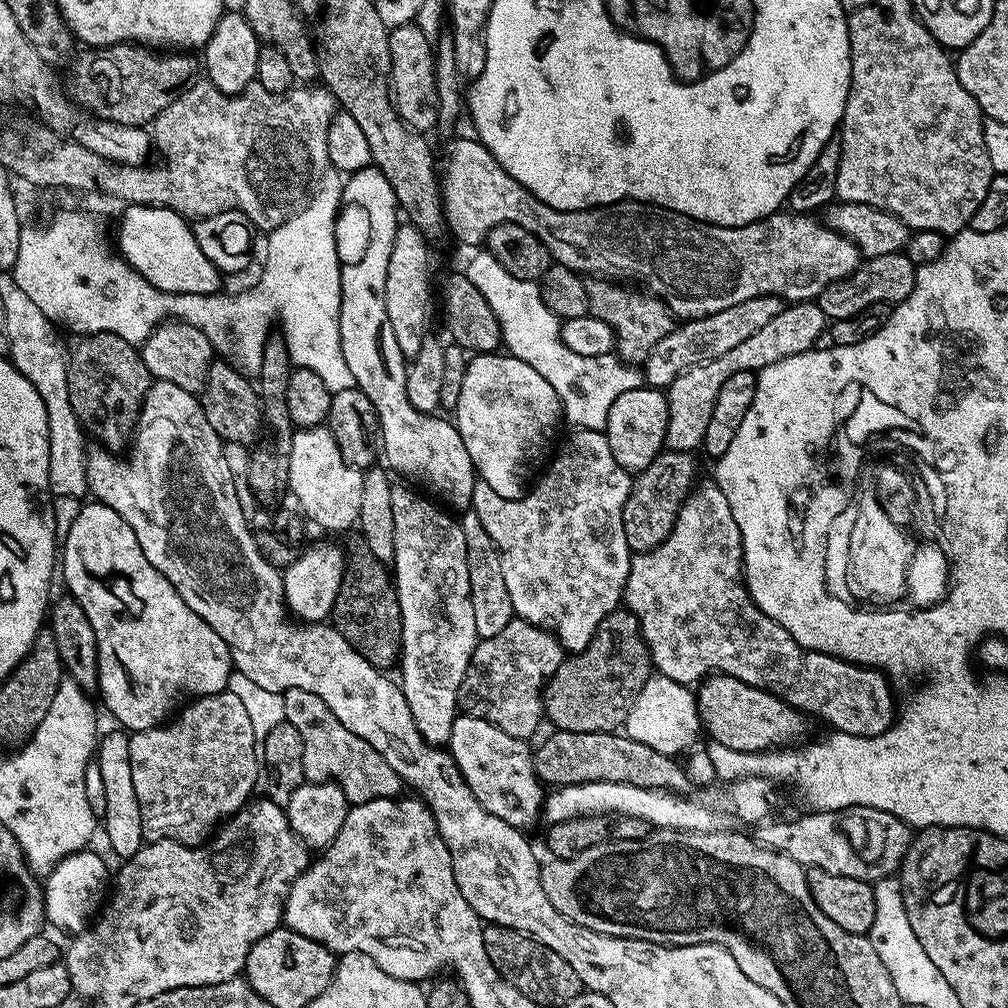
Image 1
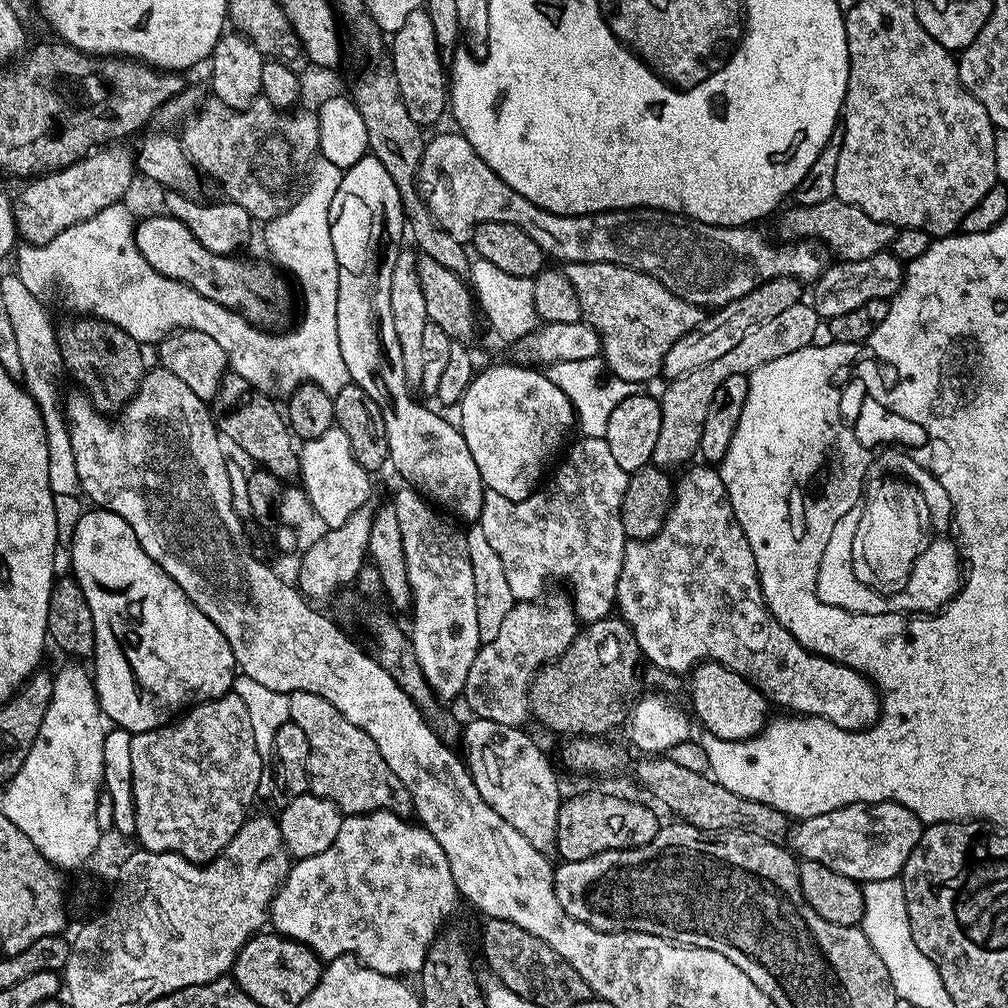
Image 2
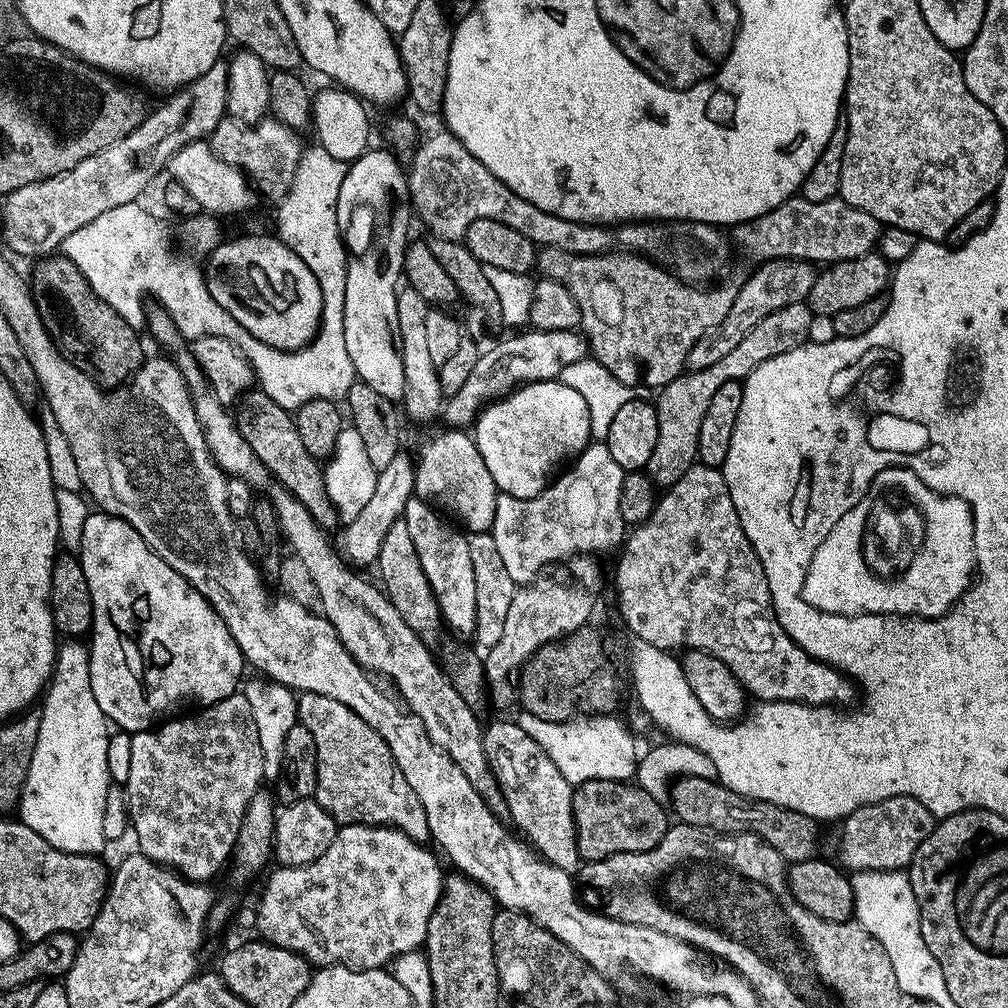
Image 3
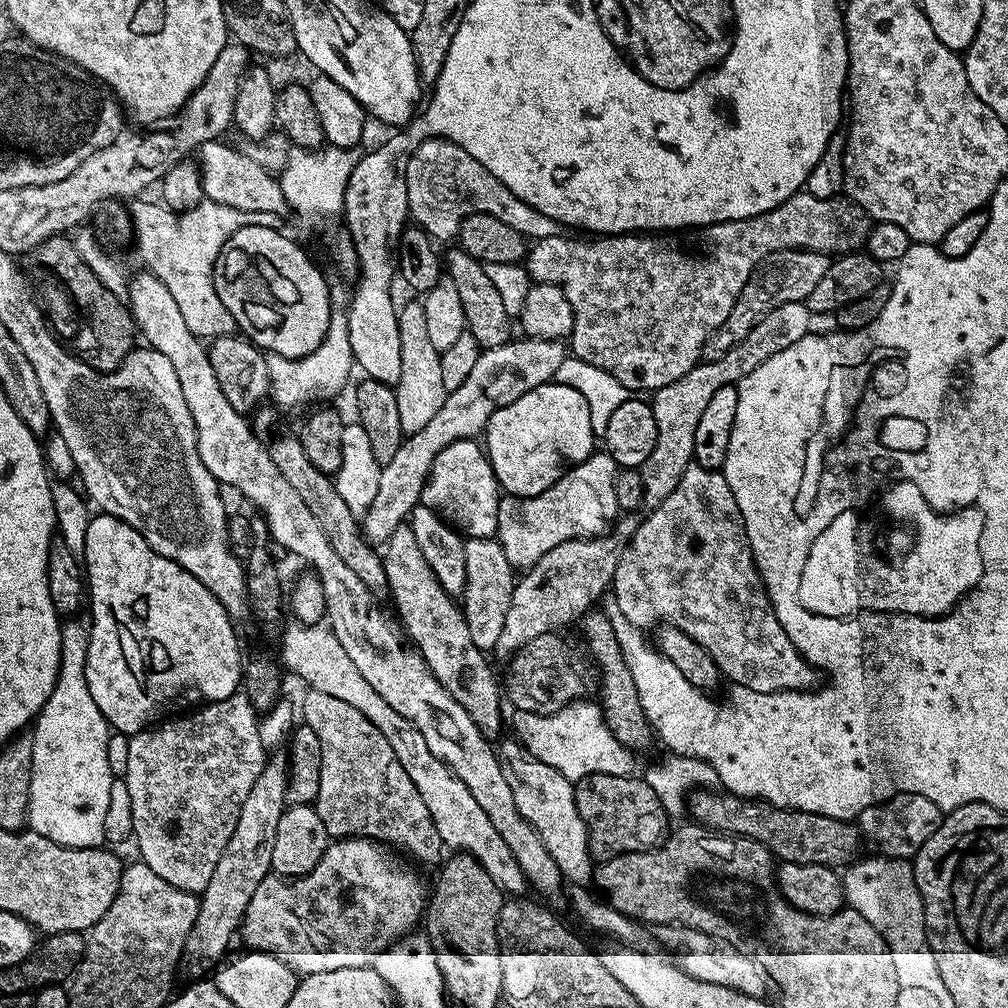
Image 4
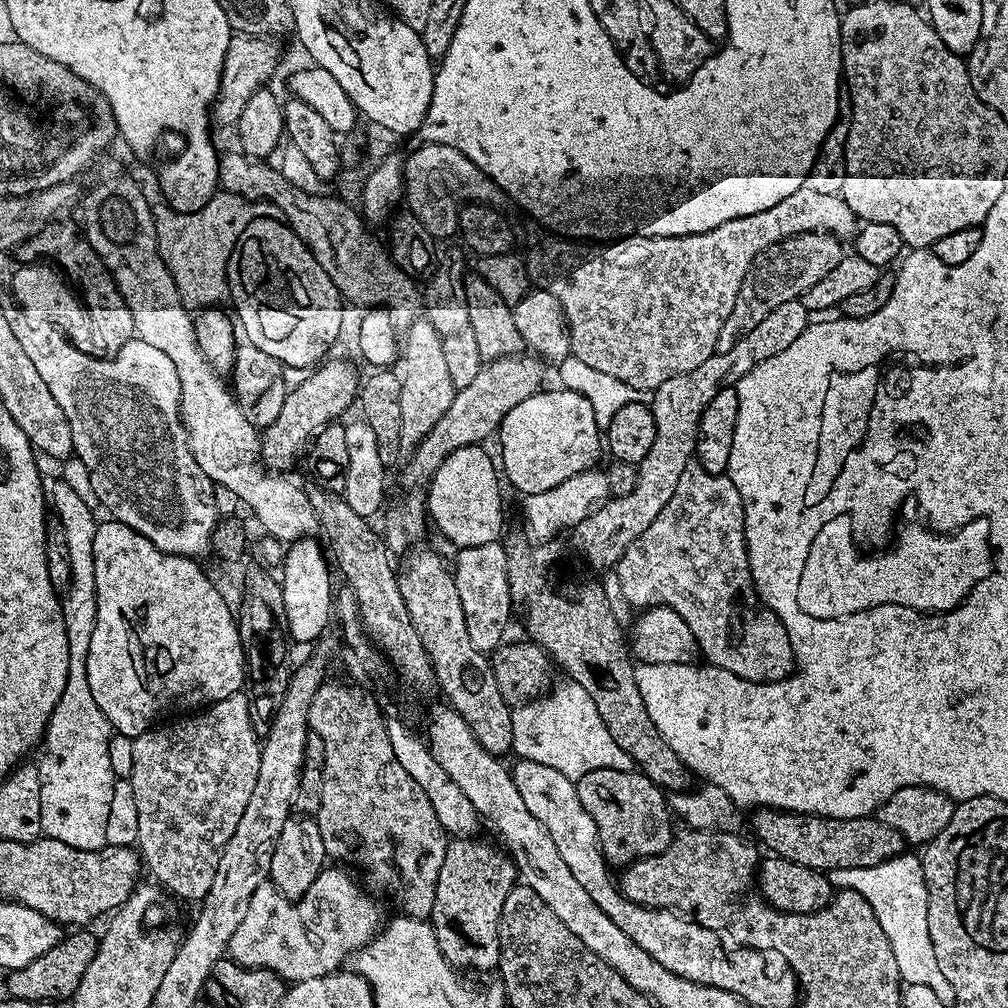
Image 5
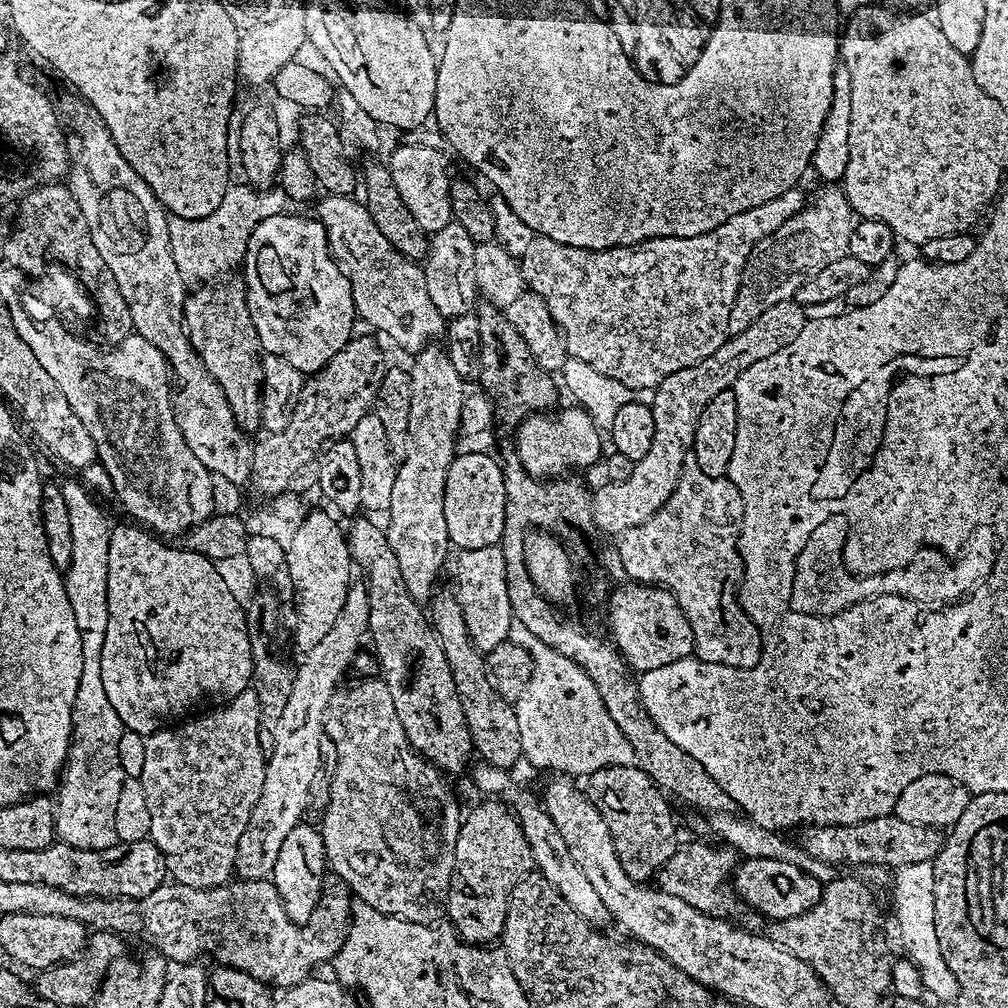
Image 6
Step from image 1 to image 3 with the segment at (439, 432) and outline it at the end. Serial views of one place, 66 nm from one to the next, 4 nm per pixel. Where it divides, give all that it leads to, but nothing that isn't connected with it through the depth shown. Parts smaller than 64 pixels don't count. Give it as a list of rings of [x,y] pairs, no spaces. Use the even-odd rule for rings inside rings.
[[[373,147],[371,150],[361,154],[357,160],[348,164],[348,173],[342,181],[341,189],[338,193],[337,202],[337,220],[340,223],[340,233],[343,236],[344,247],[347,248],[347,255],[351,260],[351,267],[348,269],[348,281],[346,287],[346,299],[344,302],[344,315],[346,317],[346,341],[349,350],[350,361],[352,361],[354,370],[356,371],[356,379],[359,383],[371,386],[372,389],[378,390],[378,394],[382,394],[382,398],[393,402],[400,402],[404,399],[404,375],[402,374],[402,350],[400,349],[400,335],[398,334],[398,302],[396,301],[396,293],[398,291],[398,283],[404,270],[404,252],[410,243],[410,235],[408,236],[408,212],[407,207],[400,208],[400,199],[406,196],[406,168],[391,151],[385,150],[383,147]]]

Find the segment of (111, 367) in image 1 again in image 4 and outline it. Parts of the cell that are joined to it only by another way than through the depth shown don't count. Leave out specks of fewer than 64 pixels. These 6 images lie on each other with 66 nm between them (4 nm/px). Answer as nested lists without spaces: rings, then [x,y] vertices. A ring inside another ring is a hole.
[[[67,235],[52,236],[46,242],[39,244],[34,253],[34,259],[44,268],[56,272],[56,276],[61,280],[63,287],[70,293],[75,307],[79,309],[85,317],[91,316],[98,320],[98,344],[104,356],[113,362],[126,359],[134,351],[134,345],[138,340],[138,329],[136,321],[132,318],[132,310],[119,295],[112,293],[99,281],[80,257],[75,243]]]

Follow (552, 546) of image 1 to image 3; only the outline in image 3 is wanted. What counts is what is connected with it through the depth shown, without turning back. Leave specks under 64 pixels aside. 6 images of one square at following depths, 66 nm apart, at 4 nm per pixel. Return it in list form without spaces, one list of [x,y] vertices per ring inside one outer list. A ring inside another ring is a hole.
[[[592,442],[534,498],[519,500],[513,496],[497,495],[490,534],[512,581],[523,586],[545,571],[544,564],[552,564],[555,560],[564,562],[574,556],[608,552],[611,548],[619,549],[626,539],[626,525],[620,513],[624,474],[624,468],[614,462],[614,454],[610,454],[607,443]]]

